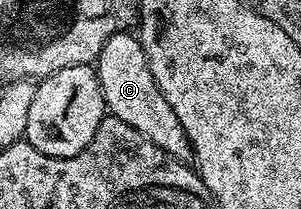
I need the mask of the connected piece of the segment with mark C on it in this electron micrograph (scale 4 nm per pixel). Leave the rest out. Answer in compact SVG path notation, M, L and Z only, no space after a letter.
M116 30L115 34L109 37L109 41L105 41L94 64L101 85L104 108L125 121L125 125L133 125L133 129L137 129L141 137L153 141L153 145L165 149L165 153L169 153L174 159L190 160L192 153L189 137L185 129L181 129L177 113L173 113L169 101L165 101L165 93L161 93L161 89L153 81L145 49L134 34L126 35L123 31L126 30Z

